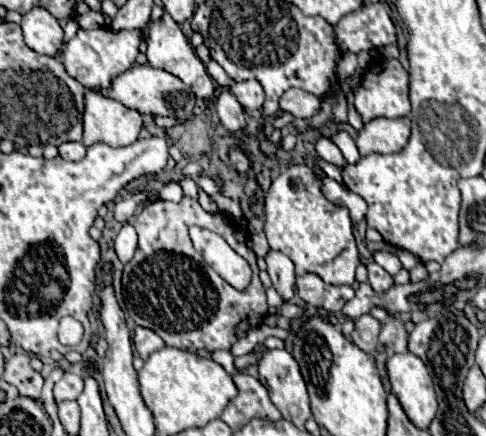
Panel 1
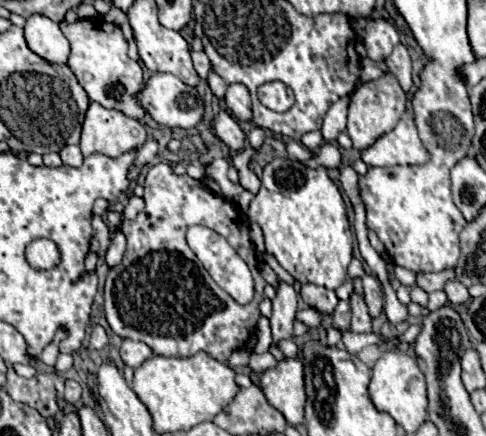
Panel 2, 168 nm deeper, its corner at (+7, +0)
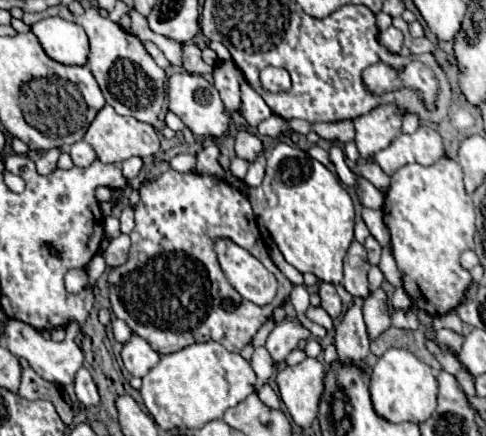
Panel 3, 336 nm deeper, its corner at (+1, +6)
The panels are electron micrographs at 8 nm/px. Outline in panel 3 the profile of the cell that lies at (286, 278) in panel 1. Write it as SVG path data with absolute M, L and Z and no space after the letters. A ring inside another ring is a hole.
M286 316L282 322L276 324L276 328L272 330L272 334L266 340L266 348L272 356L274 362L282 362L296 346L300 340L310 338L310 330L306 326L302 326L296 318Z

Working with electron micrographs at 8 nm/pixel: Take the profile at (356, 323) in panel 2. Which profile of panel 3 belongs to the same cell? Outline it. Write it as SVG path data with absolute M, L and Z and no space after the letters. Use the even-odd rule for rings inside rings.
M356 240L352 242L346 258L344 258L344 280L342 286L354 296L354 298L366 298L370 294L366 274L370 270L366 250Z

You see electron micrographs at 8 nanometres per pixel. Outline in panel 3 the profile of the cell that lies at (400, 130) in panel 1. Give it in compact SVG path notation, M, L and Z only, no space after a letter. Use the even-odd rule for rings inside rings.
M420 124L418 130L414 134L398 134L388 148L380 150L374 154L374 160L380 164L380 168L386 172L386 174L392 174L394 170L402 168L404 164L422 164L422 166L430 166L434 164L438 158L444 156L444 144L442 144L442 138L436 130L432 130L428 124Z

